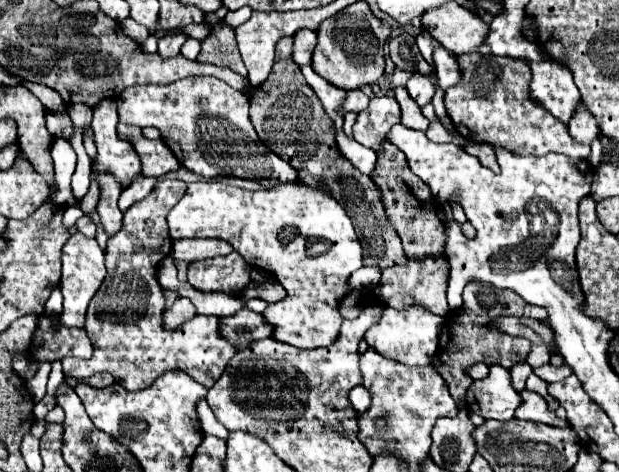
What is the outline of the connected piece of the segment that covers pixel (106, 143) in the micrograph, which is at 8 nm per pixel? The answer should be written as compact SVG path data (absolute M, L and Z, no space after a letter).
M103 99L93 109L93 139L97 145L97 175L101 171L109 171L117 175L119 183L133 181L139 171L139 155L131 143L117 139L117 124L119 122L117 103L115 99Z

